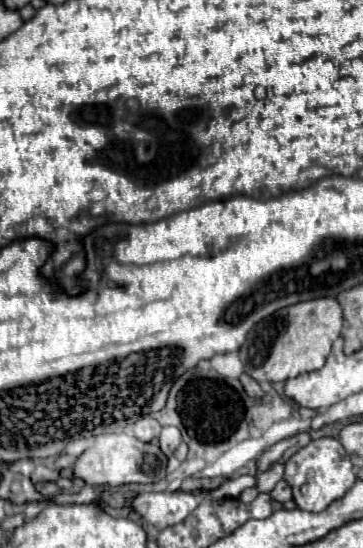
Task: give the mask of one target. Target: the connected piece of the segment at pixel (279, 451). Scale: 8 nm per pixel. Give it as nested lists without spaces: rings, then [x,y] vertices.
[[[297,433],[297,435],[293,435],[293,437],[287,437],[287,439],[283,439],[283,441],[275,443],[269,451],[265,451],[265,453],[259,457],[259,461],[257,461],[259,473],[267,471],[267,469],[269,469],[271,465],[275,465],[275,463],[285,463],[285,461],[289,461],[289,457],[291,457],[293,453],[297,453],[301,447],[305,447],[307,443],[309,443],[309,433]]]

